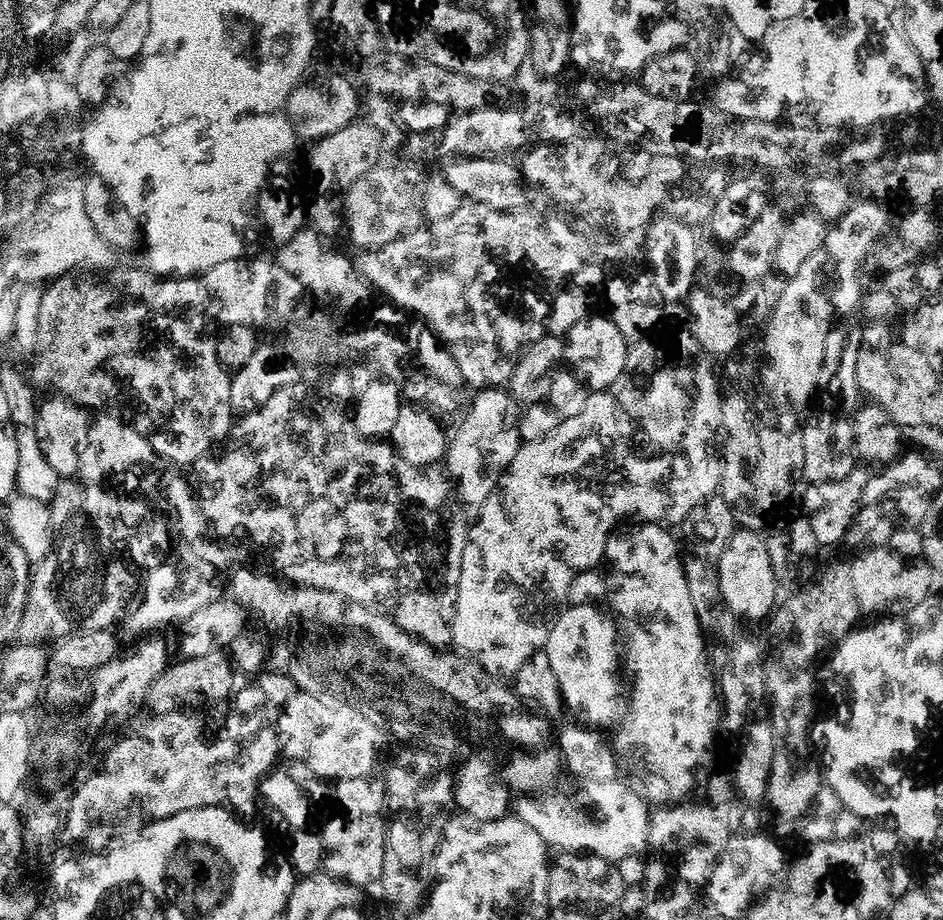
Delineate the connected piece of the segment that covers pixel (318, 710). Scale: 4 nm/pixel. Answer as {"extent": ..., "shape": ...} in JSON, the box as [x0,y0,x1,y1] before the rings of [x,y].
{"extent":[276,691,386,782],"shape":[[[297,691],[279,709],[276,733],[285,761],[297,760],[310,766],[326,782],[373,775],[380,747],[386,741],[382,729],[354,706],[302,691]]]}

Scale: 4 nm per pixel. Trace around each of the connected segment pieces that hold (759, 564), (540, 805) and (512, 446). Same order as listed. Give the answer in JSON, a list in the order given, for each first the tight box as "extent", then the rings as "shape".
[{"extent":[715,527,778,621],"shape":[[[737,527],[736,533],[726,542],[726,550],[722,550],[719,560],[715,561],[718,570],[718,586],[722,586],[722,598],[726,598],[726,606],[741,621],[764,620],[771,617],[777,603],[776,583],[778,577],[770,562],[770,554],[766,550],[766,542],[749,528]]]},{"extent":[514,722,650,862],"shape":[[[571,722],[558,728],[558,747],[560,759],[563,767],[570,775],[576,779],[576,784],[580,787],[580,796],[592,807],[592,816],[588,812],[583,812],[574,801],[568,796],[548,796],[552,794],[524,794],[515,801],[514,814],[526,826],[534,826],[538,834],[543,838],[549,849],[556,852],[574,851],[577,854],[587,854],[589,856],[600,856],[603,860],[611,862],[621,862],[627,856],[636,856],[648,847],[648,817],[650,815],[649,801],[636,793],[635,787],[631,783],[624,784],[626,779],[622,771],[622,765],[613,749],[603,740],[601,733],[596,730],[589,730],[579,722]]]},{"extent":[446,387,522,506],"shape":[[[507,387],[482,388],[473,396],[476,397],[468,408],[468,414],[461,422],[460,429],[451,433],[446,449],[446,471],[459,503],[464,506],[479,506],[490,498],[504,468],[510,466],[522,443],[518,430],[522,408]]]}]

